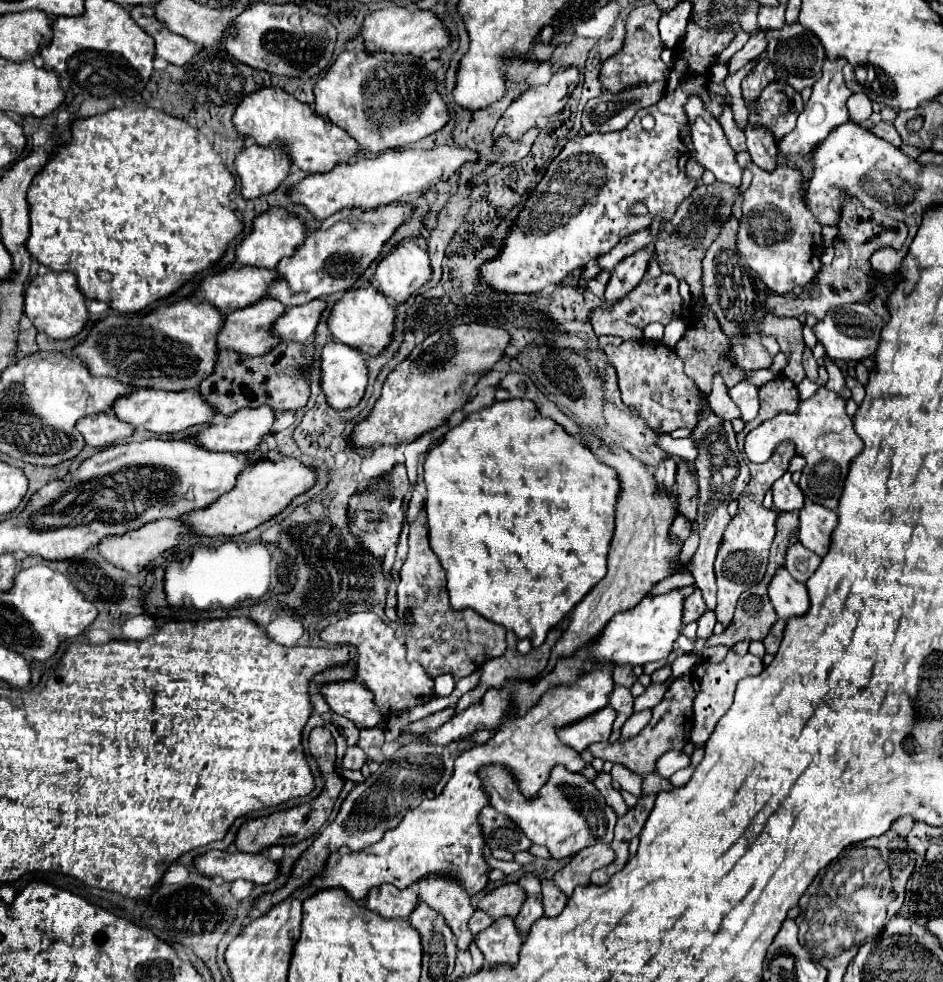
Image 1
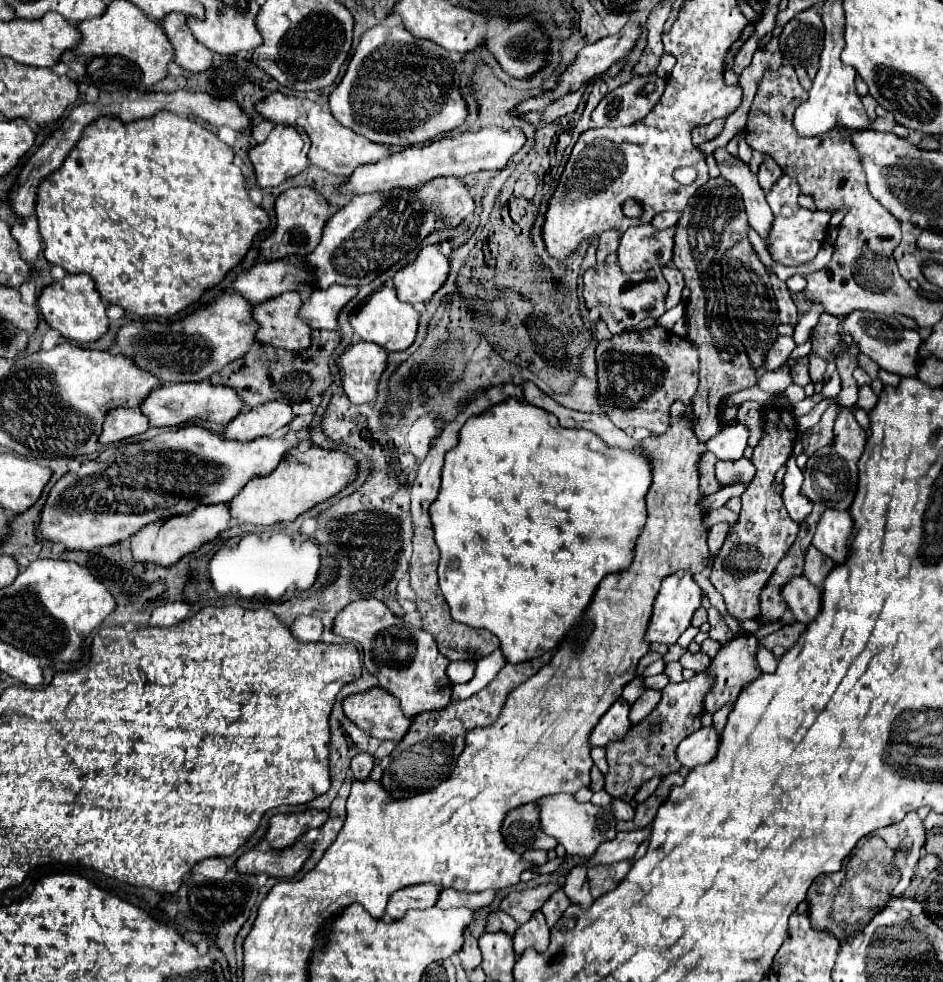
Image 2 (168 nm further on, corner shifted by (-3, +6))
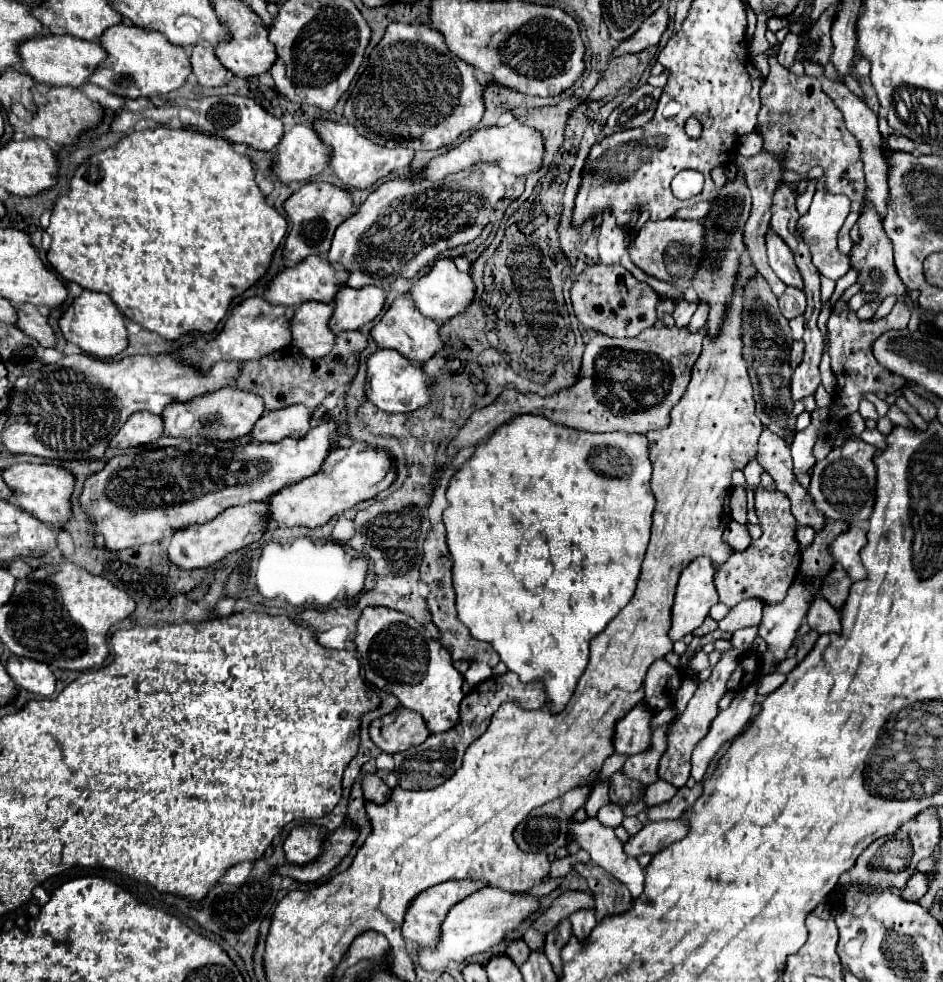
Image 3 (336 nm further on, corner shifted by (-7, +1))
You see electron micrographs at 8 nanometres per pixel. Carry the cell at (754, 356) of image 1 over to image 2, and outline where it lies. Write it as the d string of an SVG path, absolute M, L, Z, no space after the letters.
M779 337L779 341L777 341L775 347L771 349L771 353L767 355L765 369L779 369L781 365L785 365L793 349L795 349L793 337Z

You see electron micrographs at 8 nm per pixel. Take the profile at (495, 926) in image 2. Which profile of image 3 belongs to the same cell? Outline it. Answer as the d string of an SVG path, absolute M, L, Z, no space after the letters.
M519 936L519 938L513 938L513 940L509 940L509 944L507 944L507 956L517 964L517 966L521 966L525 960L527 960L527 956L529 956L529 946L523 942L523 938Z

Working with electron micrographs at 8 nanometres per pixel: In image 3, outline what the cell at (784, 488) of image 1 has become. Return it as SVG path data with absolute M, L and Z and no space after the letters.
M799 526L797 528L797 542L801 548L807 548L813 542L813 536L815 536L815 530L811 526Z

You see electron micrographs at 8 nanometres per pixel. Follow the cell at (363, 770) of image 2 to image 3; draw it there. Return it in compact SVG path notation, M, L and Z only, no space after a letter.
M363 774L361 788L363 788L365 800L369 802L385 802L391 796L389 786L377 774Z

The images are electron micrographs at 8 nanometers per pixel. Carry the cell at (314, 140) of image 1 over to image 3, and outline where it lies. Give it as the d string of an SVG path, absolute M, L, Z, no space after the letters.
M317 118L317 120L311 122L311 128L317 130L319 138L325 142L325 146L331 148L331 152L329 152L329 168L349 188L363 190L363 188L371 186L373 182L377 182L379 178L383 178L383 176L387 176L387 174L391 174L395 170L405 170L413 160L411 150L377 146L371 140L357 134L357 130L347 122L333 122L333 120Z

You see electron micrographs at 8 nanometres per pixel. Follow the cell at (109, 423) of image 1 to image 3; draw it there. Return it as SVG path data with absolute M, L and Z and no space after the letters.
M151 412L133 414L111 440L111 448L131 448L153 444L163 434L163 420Z

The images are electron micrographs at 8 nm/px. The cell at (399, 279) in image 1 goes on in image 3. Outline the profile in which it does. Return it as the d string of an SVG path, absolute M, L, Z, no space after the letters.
M439 258L439 260L431 266L431 270L411 286L409 296L411 296L411 300L415 302L415 308L417 308L423 316L435 320L437 324L443 324L445 320L449 320L451 316L459 314L459 312L469 304L469 300L473 298L473 292L475 292L475 284L473 284L471 276L465 274L465 272L461 272L461 270L453 264L451 258Z

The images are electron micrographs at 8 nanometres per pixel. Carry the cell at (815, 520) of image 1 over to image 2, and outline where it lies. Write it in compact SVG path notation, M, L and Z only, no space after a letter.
M825 509L813 537L813 547L831 557L835 563L843 563L847 559L847 541L851 531L853 519L849 511L839 513L835 509Z

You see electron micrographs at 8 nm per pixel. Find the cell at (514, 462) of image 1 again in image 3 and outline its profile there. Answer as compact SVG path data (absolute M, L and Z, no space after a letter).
M525 414L499 426L499 430L495 430L487 442L477 444L473 454L455 470L449 482L447 488L449 506L443 510L443 522L447 526L447 546L453 560L457 618L469 628L475 640L489 642L501 656L501 662L511 672L517 672L523 682L543 680L547 690L547 700L551 702L551 710L559 712L569 702L589 662L591 640L605 630L605 626L619 614L619 610L631 600L635 592L645 550L651 538L651 514L655 508L655 496L651 492L651 474L653 474L653 464L649 460L649 442L647 436L643 434L625 434L625 432L593 434L553 424L547 418Z

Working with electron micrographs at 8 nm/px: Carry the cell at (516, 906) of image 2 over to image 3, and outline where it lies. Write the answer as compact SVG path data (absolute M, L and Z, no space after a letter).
M567 890L567 892L561 892L553 902L551 906L541 914L537 916L531 926L535 930L539 930L541 934L547 934L549 930L553 930L563 918L569 918L569 914L577 912L577 910L583 910L583 908L593 908L593 898L587 894L587 892L577 892L577 890Z

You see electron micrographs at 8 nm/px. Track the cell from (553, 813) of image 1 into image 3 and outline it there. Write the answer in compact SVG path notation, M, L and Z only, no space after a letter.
M587 818L583 822L571 820L569 836L585 852L591 854L591 862L613 874L623 882L631 896L637 898L643 892L643 868L635 858L625 856L621 840L615 836L613 828L605 828L597 818Z

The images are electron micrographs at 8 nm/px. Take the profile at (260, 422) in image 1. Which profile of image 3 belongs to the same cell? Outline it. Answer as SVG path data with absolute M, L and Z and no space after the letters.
M287 406L275 412L265 412L253 426L253 442L279 442L283 438L303 438L309 430L309 410L305 406Z

